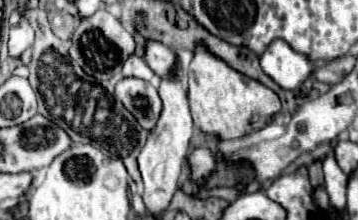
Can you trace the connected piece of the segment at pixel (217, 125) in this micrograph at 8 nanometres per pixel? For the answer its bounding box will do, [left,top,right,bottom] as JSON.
[187,47,281,139]

